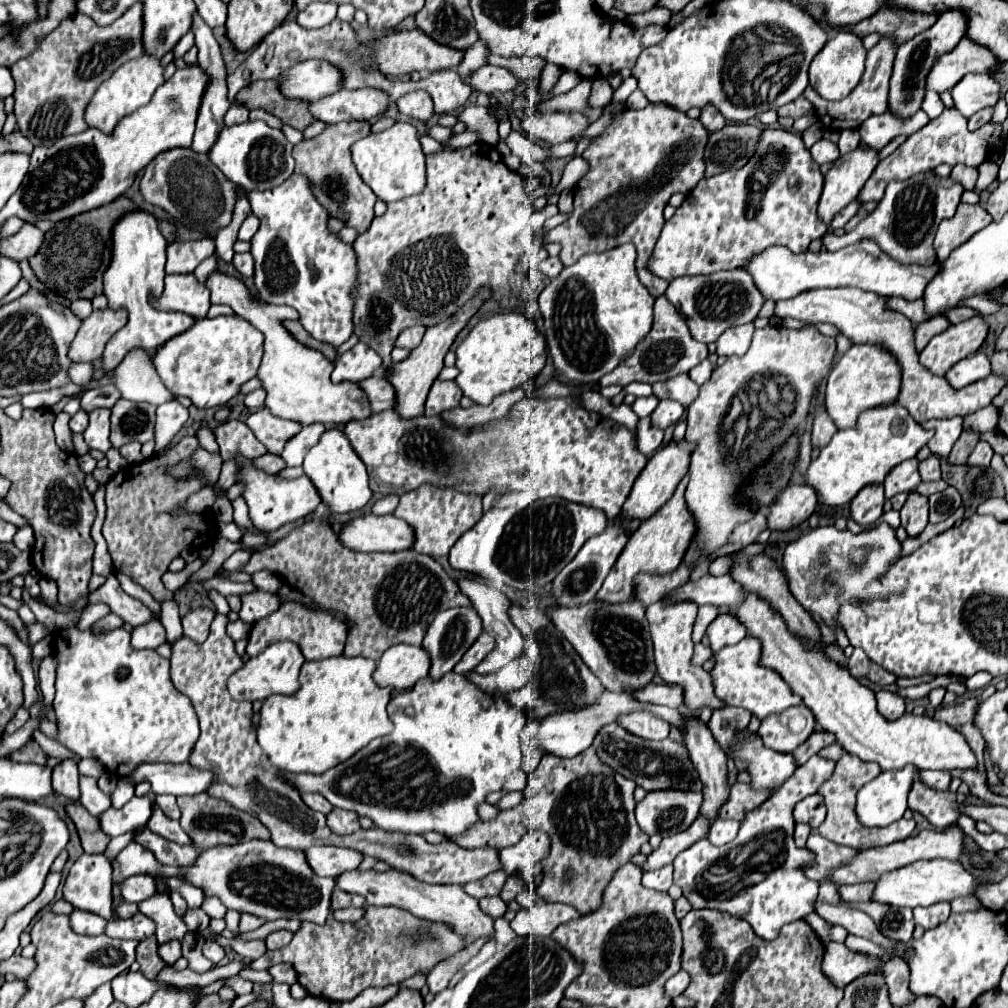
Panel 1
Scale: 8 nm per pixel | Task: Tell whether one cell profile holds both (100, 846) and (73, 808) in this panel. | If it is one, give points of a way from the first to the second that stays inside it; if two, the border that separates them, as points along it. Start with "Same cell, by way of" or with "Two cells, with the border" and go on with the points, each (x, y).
Same cell, by way of (87, 830)

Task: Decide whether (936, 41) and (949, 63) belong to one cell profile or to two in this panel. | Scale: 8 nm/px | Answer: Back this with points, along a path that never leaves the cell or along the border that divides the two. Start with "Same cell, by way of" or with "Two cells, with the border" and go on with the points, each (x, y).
Two cells, with the border (927, 91), (926, 82), (934, 62), (937, 62), (944, 54), (952, 51), (965, 35)

